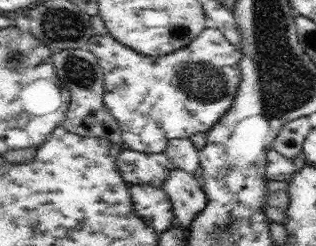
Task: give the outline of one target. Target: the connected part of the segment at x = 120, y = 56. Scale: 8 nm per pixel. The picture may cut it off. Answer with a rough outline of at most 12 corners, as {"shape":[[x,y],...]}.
{"shape":[[210,24],[139,54],[86,48],[124,148],[164,153],[209,132],[241,83],[242,49]]}

